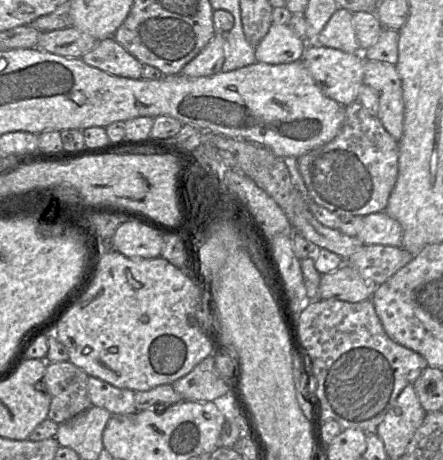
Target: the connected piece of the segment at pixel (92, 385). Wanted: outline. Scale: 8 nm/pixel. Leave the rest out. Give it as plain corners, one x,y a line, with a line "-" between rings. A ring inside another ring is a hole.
88,376
87,389
93,406
104,408
111,414
131,414
137,411
135,392
120,389
93,376

